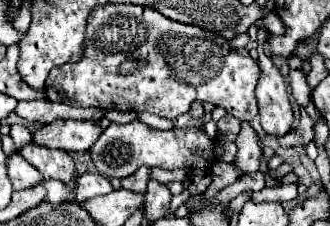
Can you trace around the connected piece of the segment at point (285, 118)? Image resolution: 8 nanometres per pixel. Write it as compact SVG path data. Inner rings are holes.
M259 29L258 38L258 67L260 67L260 79L256 85L256 97L258 97L258 115L262 129L270 135L286 135L292 127L294 115L292 105L286 91L286 81L280 75L280 71L274 67L270 57L264 53L263 45L267 32Z

